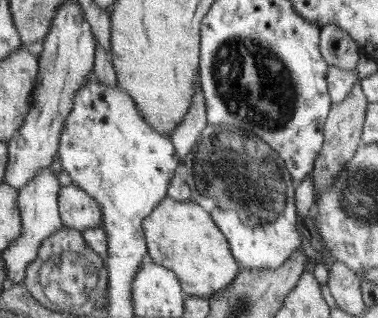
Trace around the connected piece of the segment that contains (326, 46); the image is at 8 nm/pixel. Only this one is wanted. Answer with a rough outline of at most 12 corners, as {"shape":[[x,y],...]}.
{"shape":[[339,25],[319,30],[327,65],[351,71],[361,54]]}

